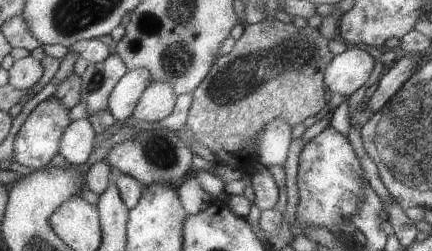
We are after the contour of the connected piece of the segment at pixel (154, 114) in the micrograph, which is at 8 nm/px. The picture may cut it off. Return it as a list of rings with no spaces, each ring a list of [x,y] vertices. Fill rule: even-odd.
[[[151,81],[140,94],[131,116],[145,122],[157,122],[171,114],[176,94],[169,83]]]

